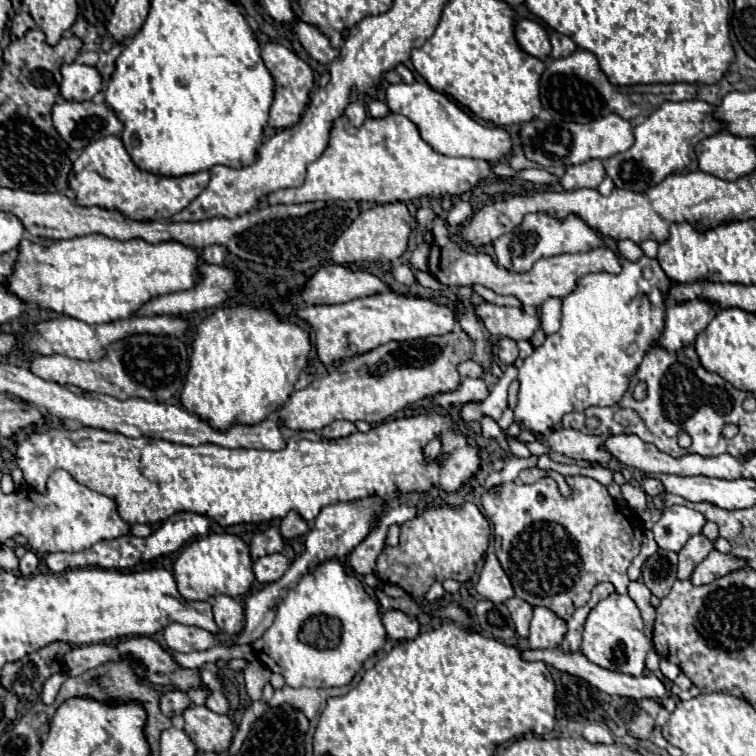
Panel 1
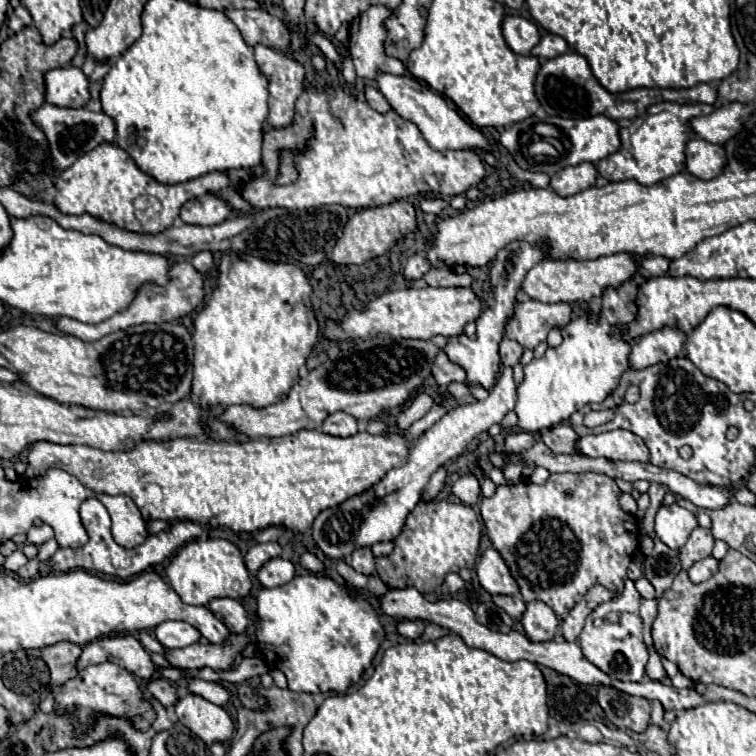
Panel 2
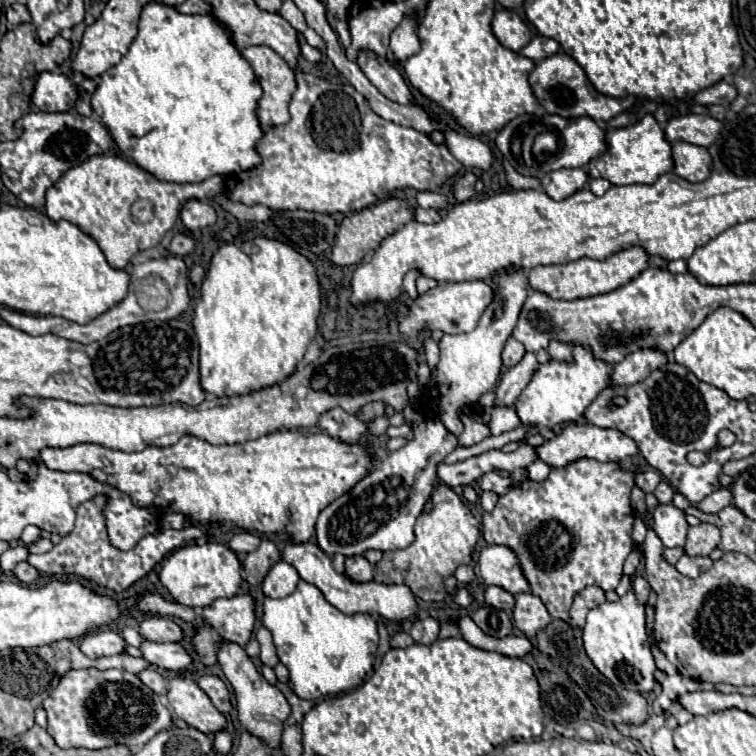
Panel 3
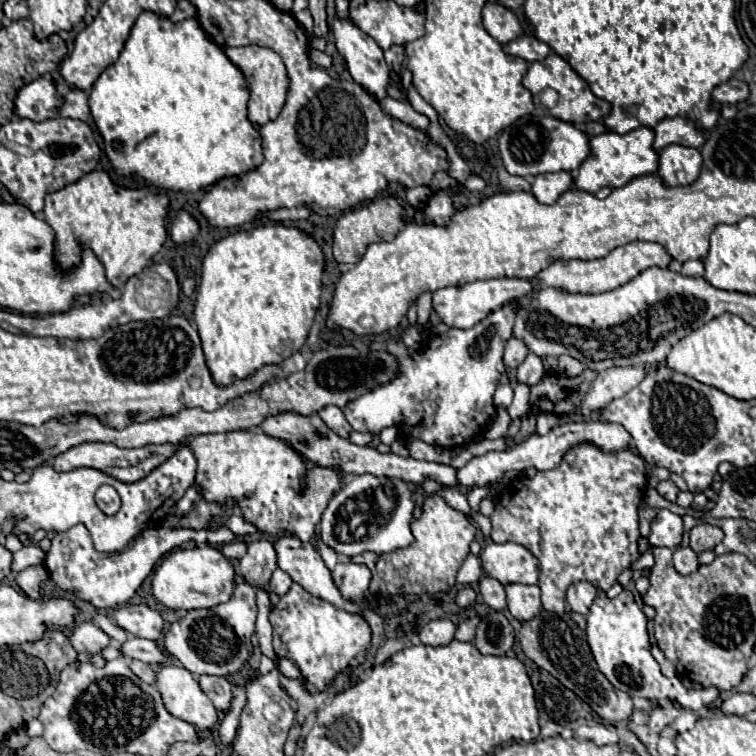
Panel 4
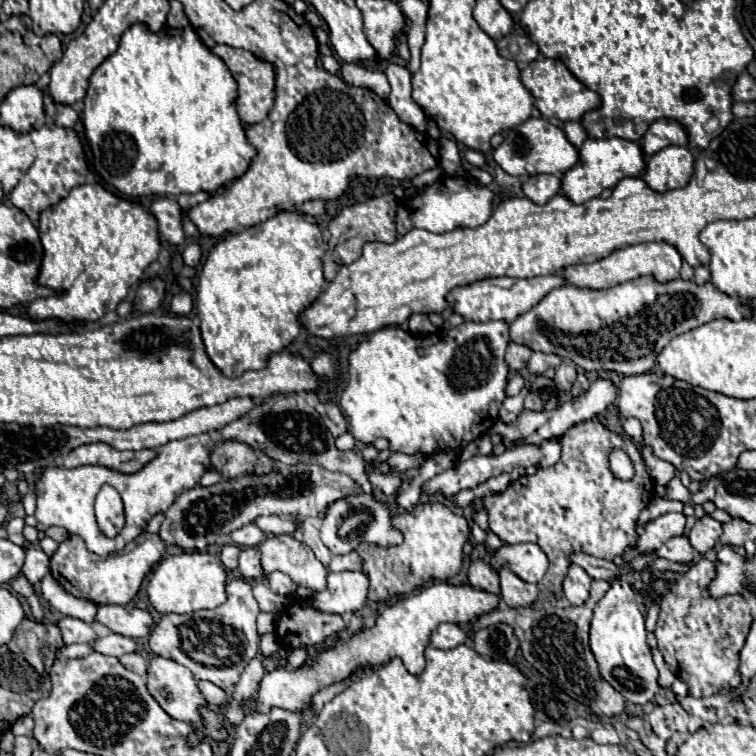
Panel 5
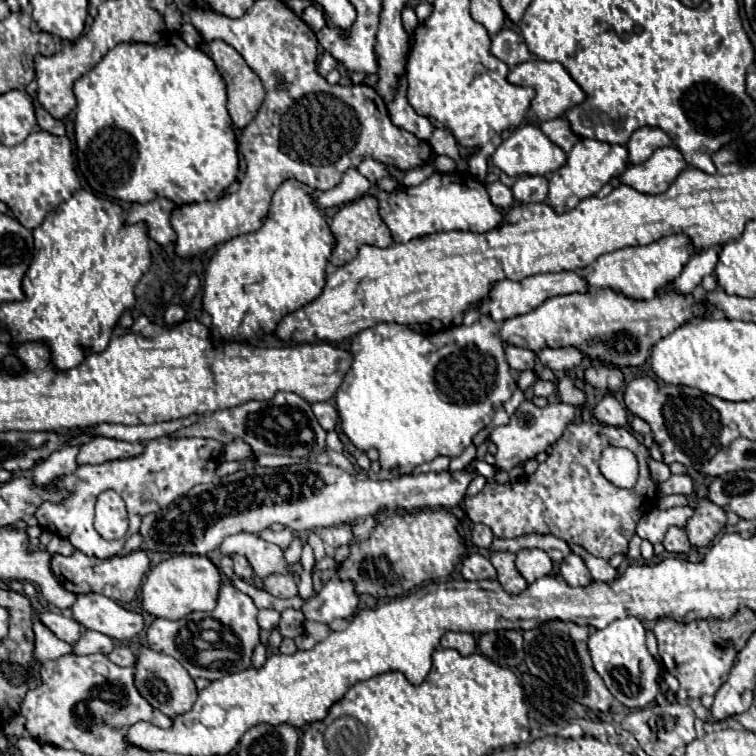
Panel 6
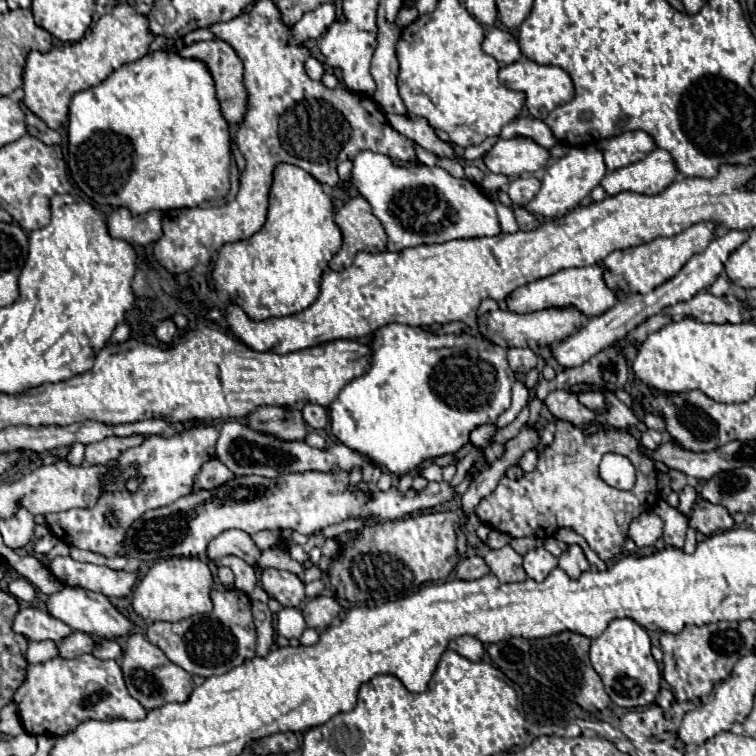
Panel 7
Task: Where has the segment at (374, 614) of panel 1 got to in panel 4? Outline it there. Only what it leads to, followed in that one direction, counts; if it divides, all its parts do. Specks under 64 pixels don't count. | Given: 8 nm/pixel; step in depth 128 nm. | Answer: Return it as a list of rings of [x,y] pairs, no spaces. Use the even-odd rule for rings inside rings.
[[[296,582],[288,594],[272,606],[270,622],[274,628],[276,656],[288,658],[298,666],[310,694],[324,692],[346,668],[360,666],[372,642],[370,626],[360,614],[348,614],[330,602],[312,596]]]

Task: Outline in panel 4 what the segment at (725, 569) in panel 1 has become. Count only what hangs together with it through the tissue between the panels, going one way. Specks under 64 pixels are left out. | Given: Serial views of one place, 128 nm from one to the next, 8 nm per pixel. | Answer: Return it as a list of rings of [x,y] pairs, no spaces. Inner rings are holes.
[[[676,548],[674,550],[674,568],[682,576],[688,576],[700,568],[698,556],[692,552],[692,548]]]

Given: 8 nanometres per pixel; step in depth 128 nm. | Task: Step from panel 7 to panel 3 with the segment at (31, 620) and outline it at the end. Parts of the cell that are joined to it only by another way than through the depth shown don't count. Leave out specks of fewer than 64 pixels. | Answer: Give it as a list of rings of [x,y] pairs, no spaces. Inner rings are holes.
[[[106,628],[106,630],[98,630],[98,632],[88,632],[78,642],[78,646],[88,658],[100,658],[100,656],[122,654],[128,644],[124,642],[124,638],[118,632]]]

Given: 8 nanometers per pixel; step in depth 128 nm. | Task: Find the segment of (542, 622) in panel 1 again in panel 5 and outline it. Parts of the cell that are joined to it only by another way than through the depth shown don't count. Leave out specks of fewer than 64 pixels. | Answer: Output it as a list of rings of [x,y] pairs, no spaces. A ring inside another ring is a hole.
[[[508,566],[500,570],[500,586],[502,586],[502,600],[510,608],[532,606],[540,596],[540,590],[536,584],[528,584],[520,580],[514,572],[510,572]]]

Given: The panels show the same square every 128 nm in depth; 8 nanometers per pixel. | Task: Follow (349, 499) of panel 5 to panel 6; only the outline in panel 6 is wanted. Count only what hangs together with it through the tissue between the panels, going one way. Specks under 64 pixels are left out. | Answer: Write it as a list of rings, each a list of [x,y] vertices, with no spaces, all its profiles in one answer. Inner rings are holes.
[[[344,522],[344,524],[332,526],[332,528],[318,528],[316,532],[324,542],[326,554],[334,556],[336,548],[352,544],[352,540],[354,540],[354,522]]]

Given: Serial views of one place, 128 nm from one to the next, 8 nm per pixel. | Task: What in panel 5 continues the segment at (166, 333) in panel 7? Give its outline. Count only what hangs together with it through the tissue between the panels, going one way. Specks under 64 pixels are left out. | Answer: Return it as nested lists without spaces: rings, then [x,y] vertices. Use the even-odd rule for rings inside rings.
[[[188,292],[176,294],[176,296],[172,298],[172,310],[174,310],[176,314],[186,316],[186,314],[192,310],[192,296],[190,296]]]

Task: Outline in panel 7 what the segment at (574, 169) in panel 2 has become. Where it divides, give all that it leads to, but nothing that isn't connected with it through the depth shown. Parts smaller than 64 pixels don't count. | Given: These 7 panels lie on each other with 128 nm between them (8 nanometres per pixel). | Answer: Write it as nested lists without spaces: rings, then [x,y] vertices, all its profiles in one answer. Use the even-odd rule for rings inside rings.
[[[520,176],[520,178],[514,178],[506,190],[510,200],[516,206],[524,208],[524,204],[528,204],[528,200],[532,200],[532,196],[536,196],[536,192],[540,190],[540,180],[534,176]]]

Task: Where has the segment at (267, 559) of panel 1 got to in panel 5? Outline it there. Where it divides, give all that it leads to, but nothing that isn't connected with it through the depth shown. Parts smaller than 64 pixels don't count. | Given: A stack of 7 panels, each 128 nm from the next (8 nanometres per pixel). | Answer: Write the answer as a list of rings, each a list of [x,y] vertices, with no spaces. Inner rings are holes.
[[[272,572],[272,574],[268,576],[268,584],[270,584],[272,592],[276,592],[276,594],[280,594],[280,596],[288,596],[288,594],[292,594],[292,590],[294,590],[294,582],[290,580],[290,576],[286,576],[286,574],[282,574],[282,572]]]

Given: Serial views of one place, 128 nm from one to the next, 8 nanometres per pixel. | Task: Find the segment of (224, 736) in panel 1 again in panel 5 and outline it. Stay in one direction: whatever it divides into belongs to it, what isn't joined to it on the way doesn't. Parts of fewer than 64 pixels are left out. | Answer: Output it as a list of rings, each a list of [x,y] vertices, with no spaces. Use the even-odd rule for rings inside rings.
[[[154,656],[148,666],[148,690],[170,716],[176,716],[176,720],[190,724],[202,722],[198,710],[206,706],[206,700],[188,668],[174,660]]]

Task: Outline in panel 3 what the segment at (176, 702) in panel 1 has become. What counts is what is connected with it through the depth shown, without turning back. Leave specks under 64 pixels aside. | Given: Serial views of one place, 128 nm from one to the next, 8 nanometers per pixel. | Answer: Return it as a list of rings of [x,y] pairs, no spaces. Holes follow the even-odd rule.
[[[146,668],[146,670],[142,670],[142,672],[138,674],[138,678],[140,678],[150,690],[154,690],[156,694],[166,694],[166,680],[164,680],[164,676],[162,676],[158,670]]]

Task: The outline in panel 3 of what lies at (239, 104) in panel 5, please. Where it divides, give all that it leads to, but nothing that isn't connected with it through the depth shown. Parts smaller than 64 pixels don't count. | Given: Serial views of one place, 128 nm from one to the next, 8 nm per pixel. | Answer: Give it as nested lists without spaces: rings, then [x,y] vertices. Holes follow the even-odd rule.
[[[250,46],[242,50],[242,56],[250,62],[264,90],[258,104],[258,118],[262,126],[286,124],[290,120],[288,104],[296,90],[294,70],[268,46]]]

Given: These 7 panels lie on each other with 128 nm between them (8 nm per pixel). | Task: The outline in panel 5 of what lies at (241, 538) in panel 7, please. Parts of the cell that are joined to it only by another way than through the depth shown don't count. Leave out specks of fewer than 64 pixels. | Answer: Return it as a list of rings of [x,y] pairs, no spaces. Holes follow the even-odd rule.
[[[292,534],[270,536],[260,544],[262,568],[266,574],[280,570],[288,574],[298,586],[308,588],[312,594],[322,592],[326,584],[326,568],[314,556],[312,548],[292,538]]]

